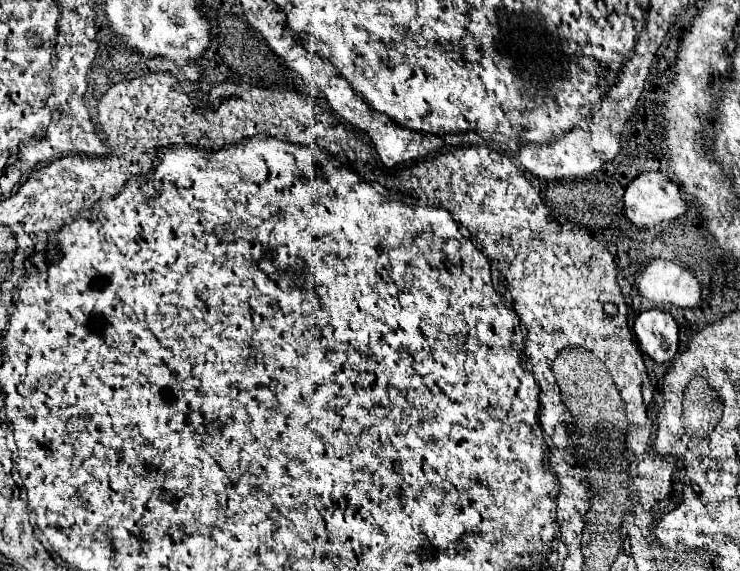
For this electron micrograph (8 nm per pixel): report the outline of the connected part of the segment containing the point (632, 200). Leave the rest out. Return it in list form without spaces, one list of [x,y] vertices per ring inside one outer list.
[[[643,172],[639,174],[633,182],[629,182],[629,186],[625,188],[625,204],[623,204],[623,212],[625,212],[625,218],[637,226],[637,228],[653,228],[665,220],[673,220],[681,214],[685,214],[687,210],[687,204],[681,196],[681,190],[679,186],[665,178],[661,172]]]

